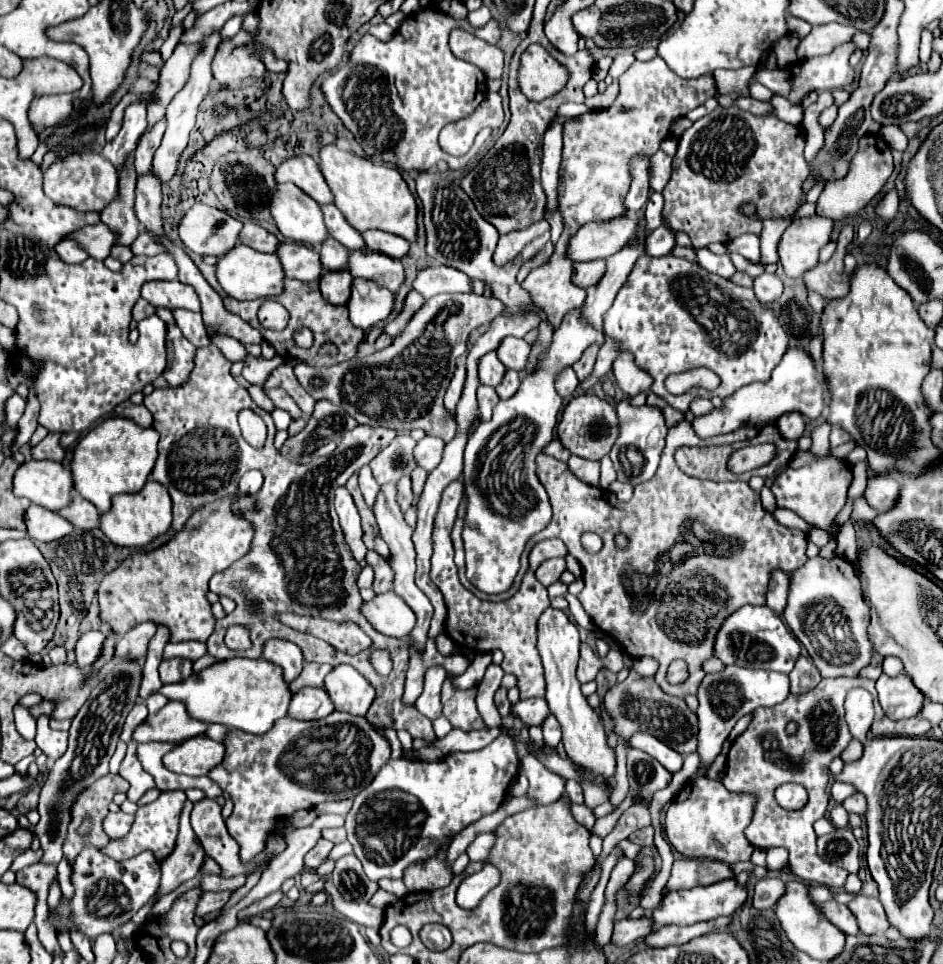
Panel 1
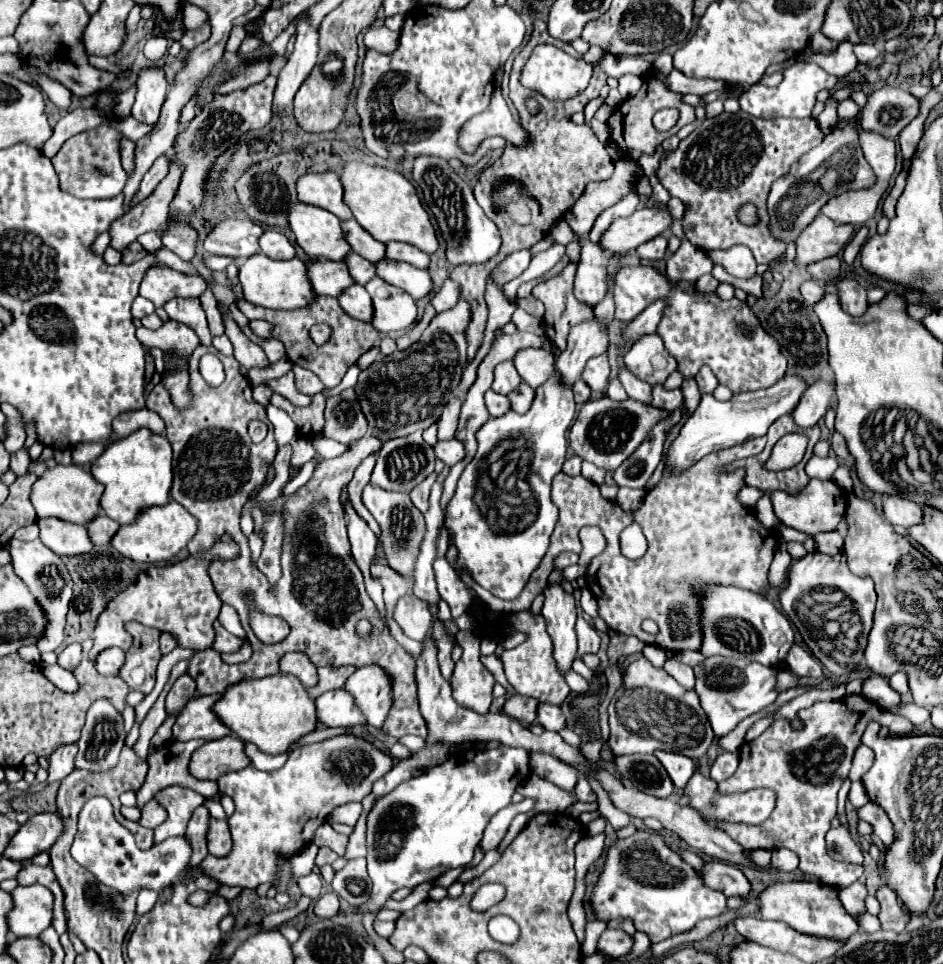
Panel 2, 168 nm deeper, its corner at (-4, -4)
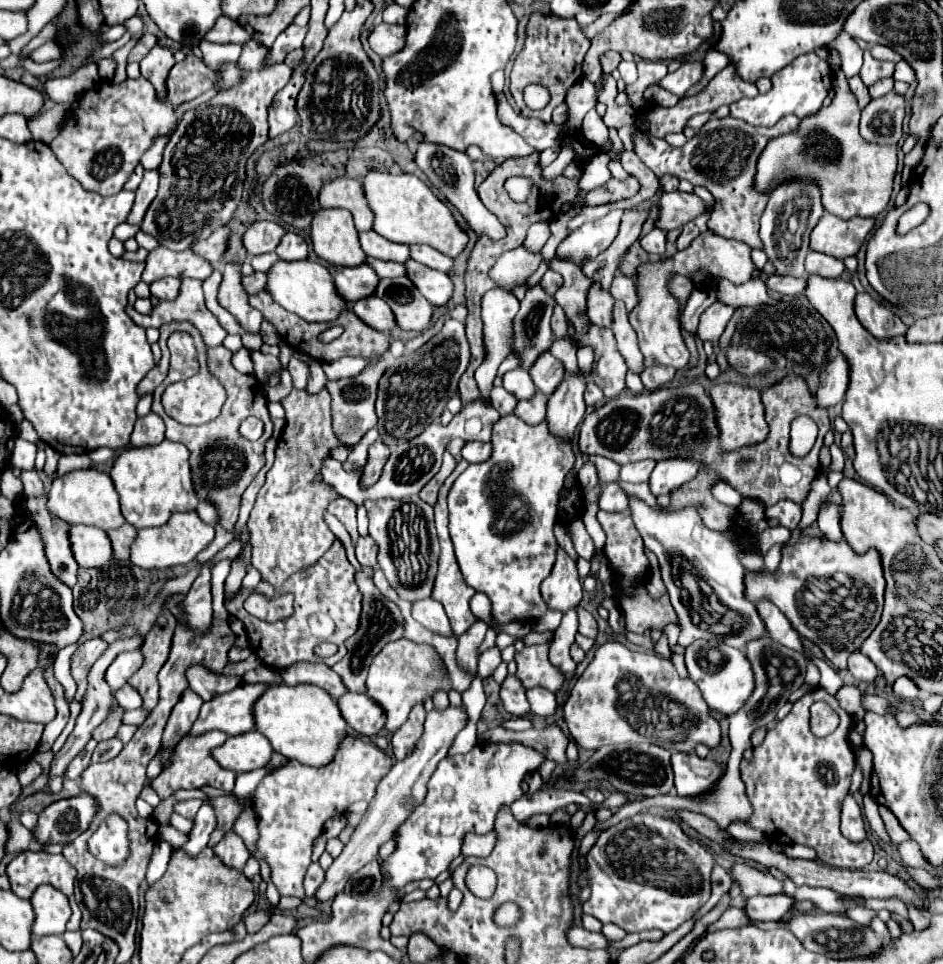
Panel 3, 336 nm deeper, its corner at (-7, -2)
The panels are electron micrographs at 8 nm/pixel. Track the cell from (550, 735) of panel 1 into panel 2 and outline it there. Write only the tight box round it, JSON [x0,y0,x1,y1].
[536,703,566,731]

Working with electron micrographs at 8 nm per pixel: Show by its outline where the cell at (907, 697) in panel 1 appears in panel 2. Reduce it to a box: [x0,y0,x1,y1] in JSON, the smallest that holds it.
[862,675,902,707]

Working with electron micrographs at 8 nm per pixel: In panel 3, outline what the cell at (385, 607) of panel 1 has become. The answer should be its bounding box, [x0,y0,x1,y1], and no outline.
[411,599,453,637]

